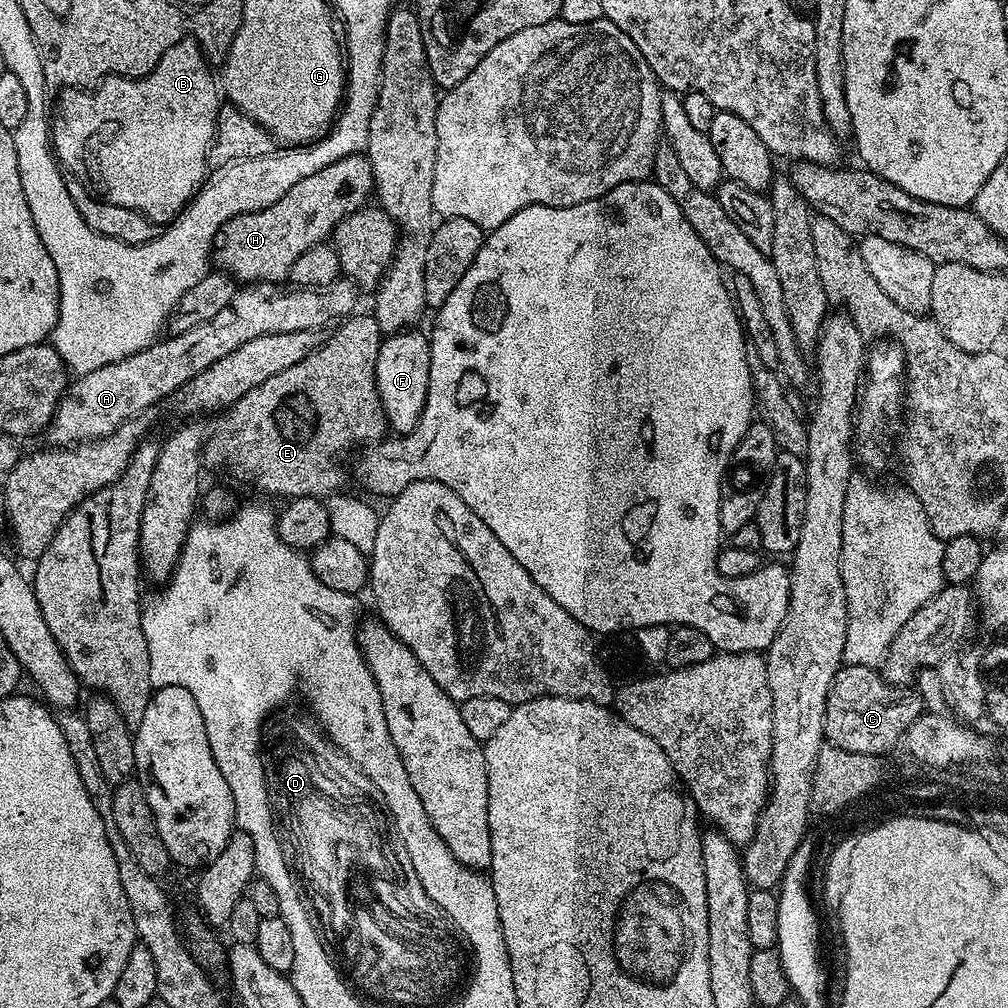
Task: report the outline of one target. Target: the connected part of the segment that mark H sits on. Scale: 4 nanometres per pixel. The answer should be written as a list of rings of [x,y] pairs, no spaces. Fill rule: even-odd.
[[[367,155],[347,156],[330,166],[322,166],[310,178],[294,182],[274,206],[238,214],[220,228],[211,259],[217,269],[244,284],[280,284],[288,280],[290,270],[306,250],[331,237],[342,218],[365,207],[373,195],[372,167]]]

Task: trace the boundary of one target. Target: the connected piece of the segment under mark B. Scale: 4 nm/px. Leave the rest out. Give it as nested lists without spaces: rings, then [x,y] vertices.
[[[185,38],[179,40],[174,46],[170,46],[170,50],[166,50],[166,54],[158,62],[158,66],[154,66],[154,70],[145,76],[137,76],[135,78],[130,76],[106,76],[91,90],[84,86],[65,87],[59,93],[61,96],[57,98],[56,108],[54,104],[54,111],[50,116],[52,151],[55,152],[57,161],[73,177],[83,178],[87,181],[105,201],[118,206],[133,208],[159,226],[175,221],[176,217],[184,211],[188,201],[200,191],[205,183],[204,167],[208,164],[208,151],[213,151],[214,141],[217,139],[217,124],[222,111],[222,105],[220,105],[220,100],[222,104],[222,92],[218,87],[217,77],[216,80],[212,77],[212,72],[208,69],[208,60],[204,57],[203,50],[199,48],[201,45],[195,39],[192,39],[193,41],[191,39]]]

